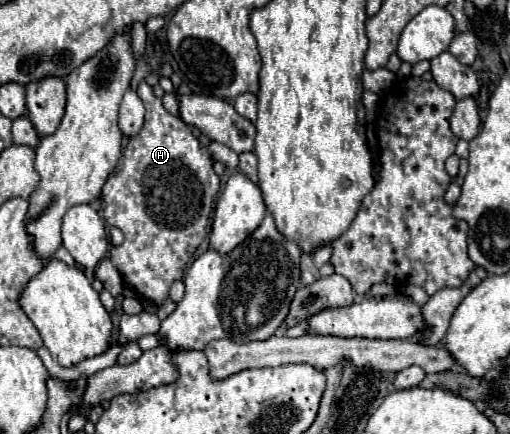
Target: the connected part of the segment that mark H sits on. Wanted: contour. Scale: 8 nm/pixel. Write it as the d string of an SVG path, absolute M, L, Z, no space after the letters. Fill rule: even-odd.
M148 83L138 87L138 95L146 105L146 121L134 137L130 137L118 167L106 179L100 199L104 203L102 215L108 225L120 227L124 243L110 249L110 259L124 277L124 283L132 287L144 301L162 305L168 299L170 283L184 277L188 263L192 261L198 245L206 237L206 225L212 213L214 197L220 189L220 177L212 171L212 157L208 149L196 139L192 129L178 117L168 113Z

